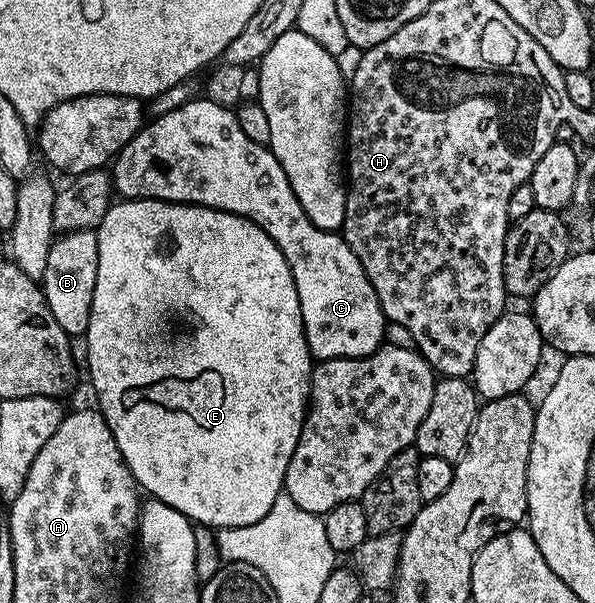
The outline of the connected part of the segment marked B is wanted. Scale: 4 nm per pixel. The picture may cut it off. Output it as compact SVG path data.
M74 230L68 234L60 233L54 239L45 256L45 272L41 279L43 295L53 312L53 320L61 324L69 336L86 335L89 328L89 312L93 308L93 288L97 288L97 233L95 230Z

